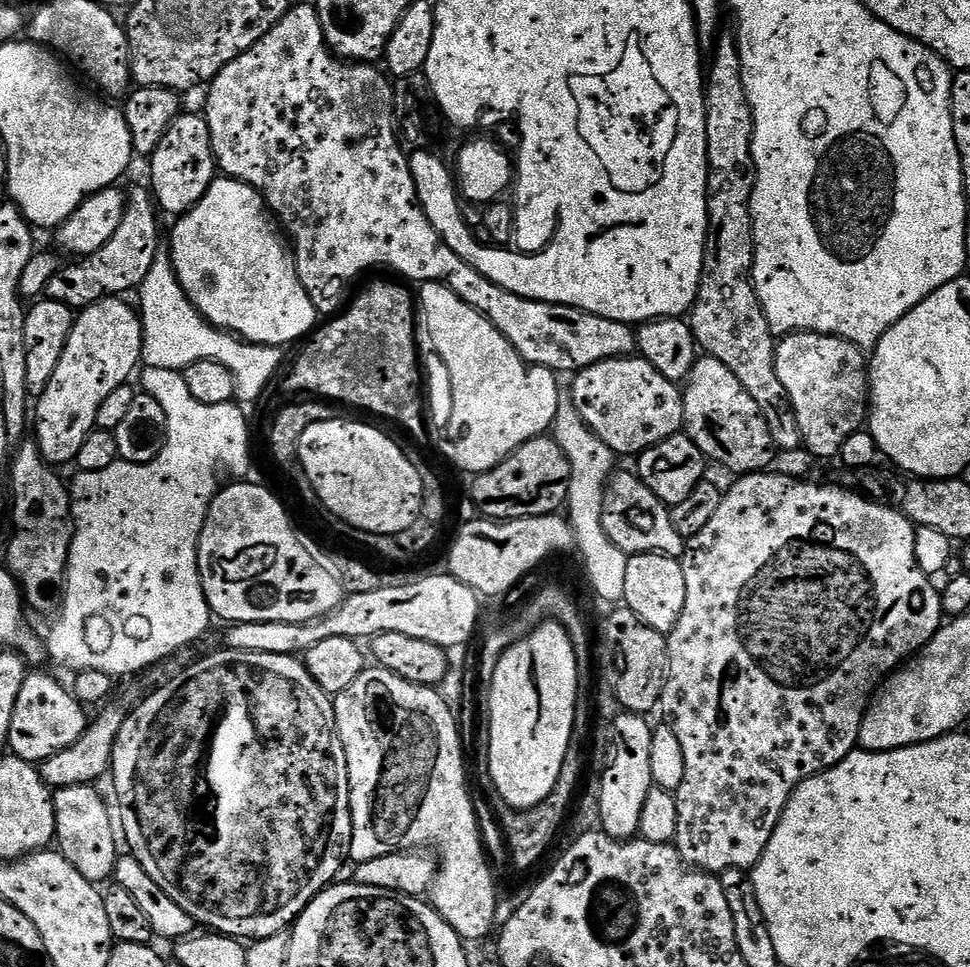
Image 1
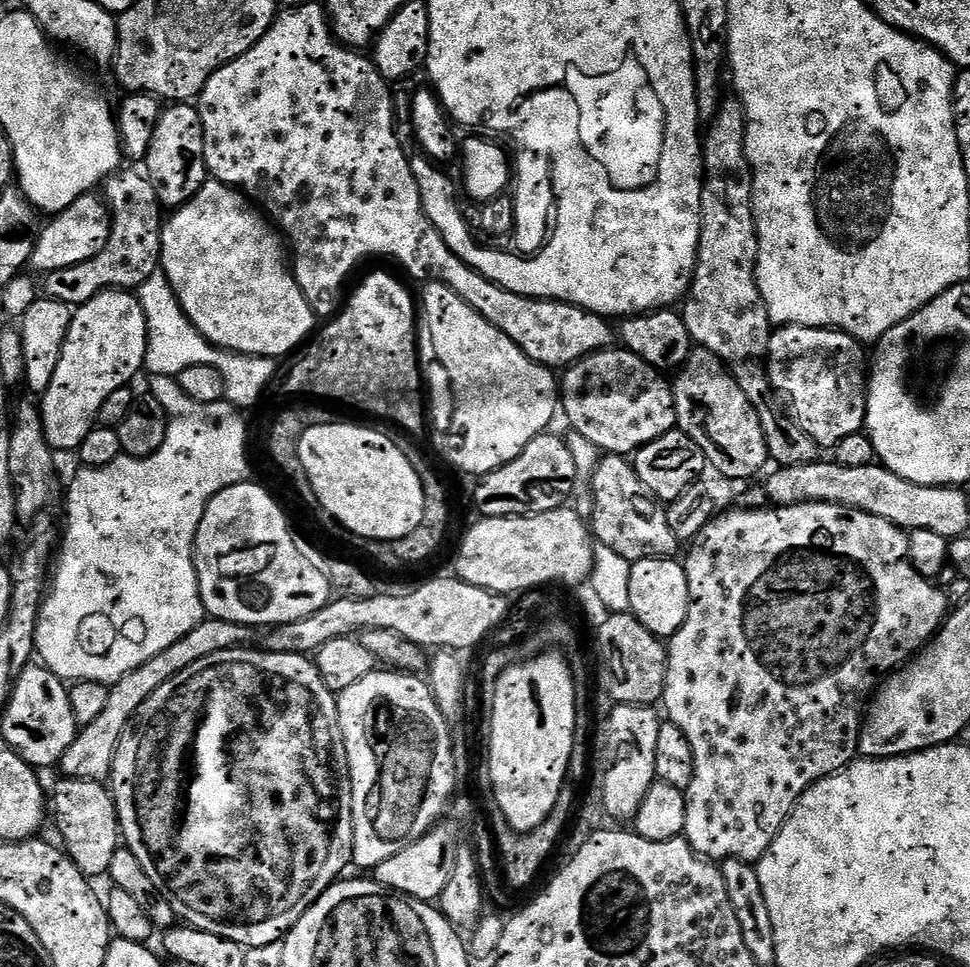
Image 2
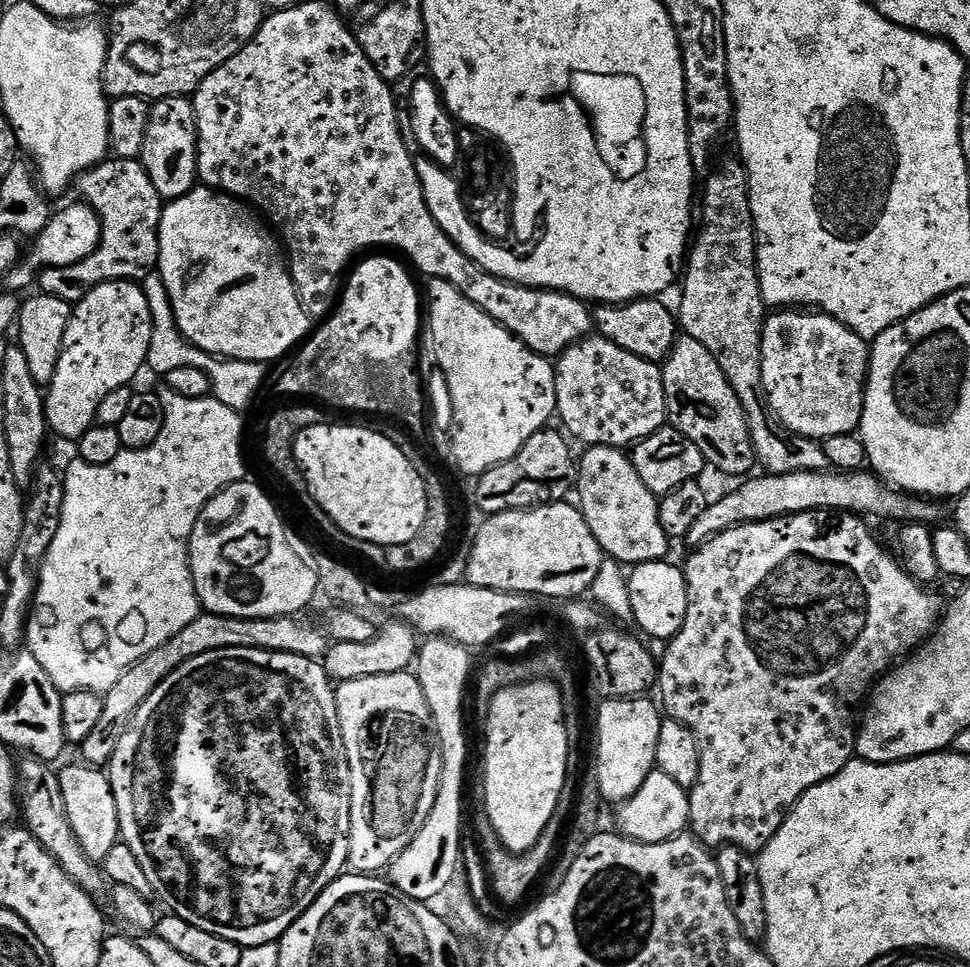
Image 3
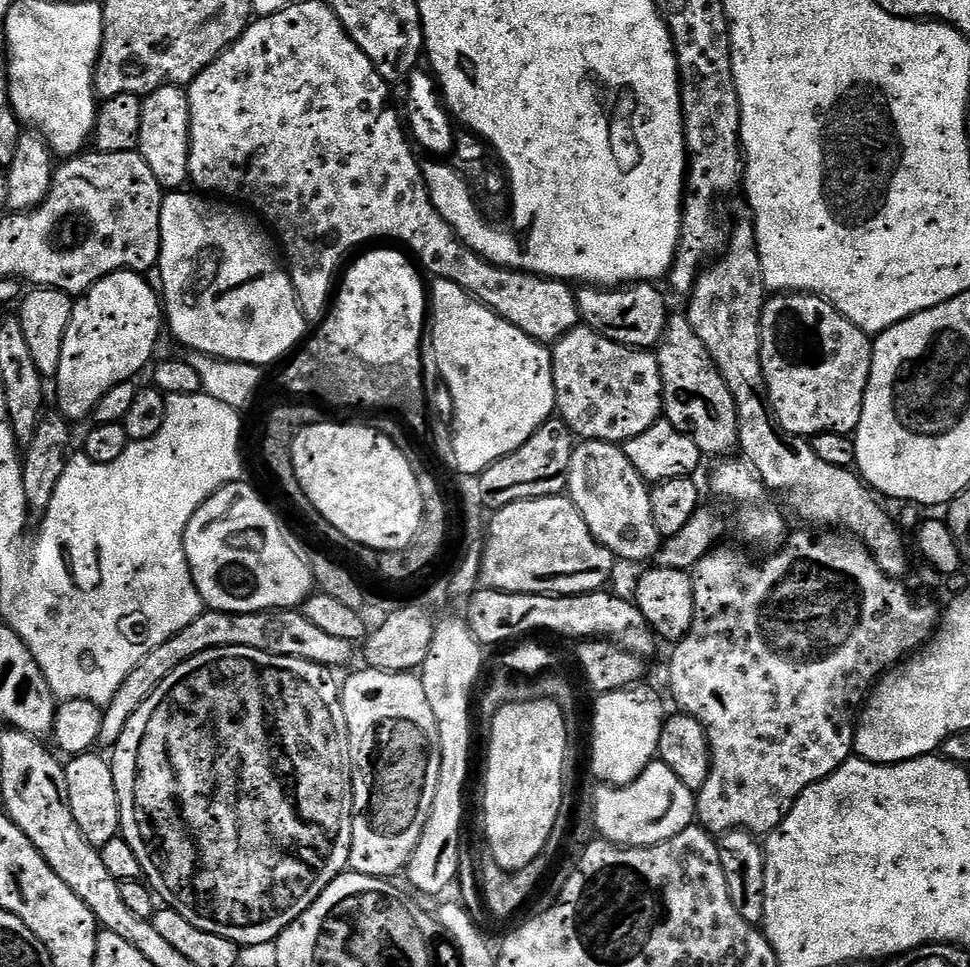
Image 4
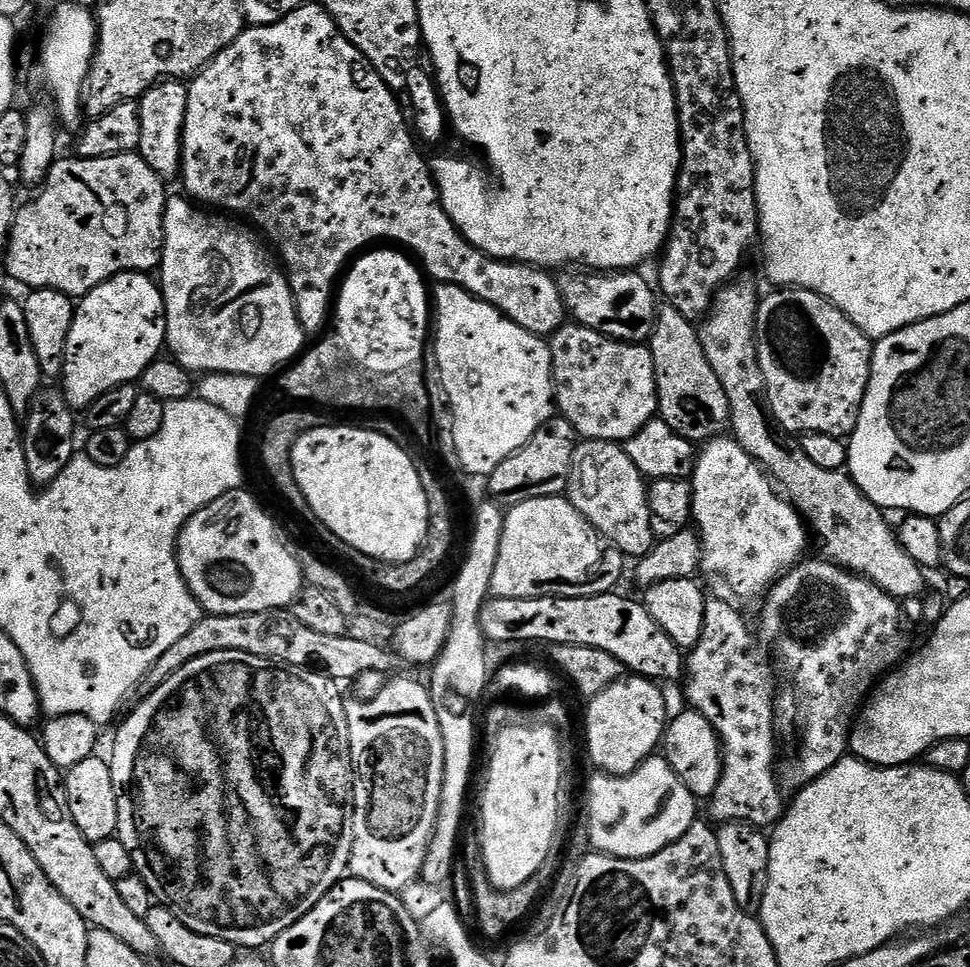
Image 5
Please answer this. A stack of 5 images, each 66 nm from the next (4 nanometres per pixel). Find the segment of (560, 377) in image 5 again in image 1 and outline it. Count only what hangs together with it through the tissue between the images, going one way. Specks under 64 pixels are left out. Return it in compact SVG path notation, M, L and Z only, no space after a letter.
M639 355L594 362L571 377L570 403L582 422L617 457L639 457L650 446L677 435L684 427L684 393L681 385L662 378Z

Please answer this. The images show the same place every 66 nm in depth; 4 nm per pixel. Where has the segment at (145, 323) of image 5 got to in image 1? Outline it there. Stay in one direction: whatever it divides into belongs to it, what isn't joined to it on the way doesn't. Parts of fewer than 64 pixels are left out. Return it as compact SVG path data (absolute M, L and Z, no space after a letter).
M124 298L100 300L83 309L73 319L70 338L66 342L66 350L62 350L62 362L58 362L58 370L54 370L54 378L46 386L46 390L34 404L34 439L40 446L40 453L53 466L71 465L76 459L78 450L82 450L82 442L96 428L98 406L118 386L129 383L134 373L141 367L142 361L142 326L135 307L127 304Z

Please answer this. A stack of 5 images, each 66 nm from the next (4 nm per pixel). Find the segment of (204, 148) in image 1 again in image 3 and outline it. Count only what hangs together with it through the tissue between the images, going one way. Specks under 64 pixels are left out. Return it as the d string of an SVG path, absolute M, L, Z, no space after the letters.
M167 96L152 104L150 126L146 126L146 142L142 142L138 159L146 174L150 174L150 182L154 182L154 190L158 190L161 201L177 200L197 187L196 106L189 97Z

